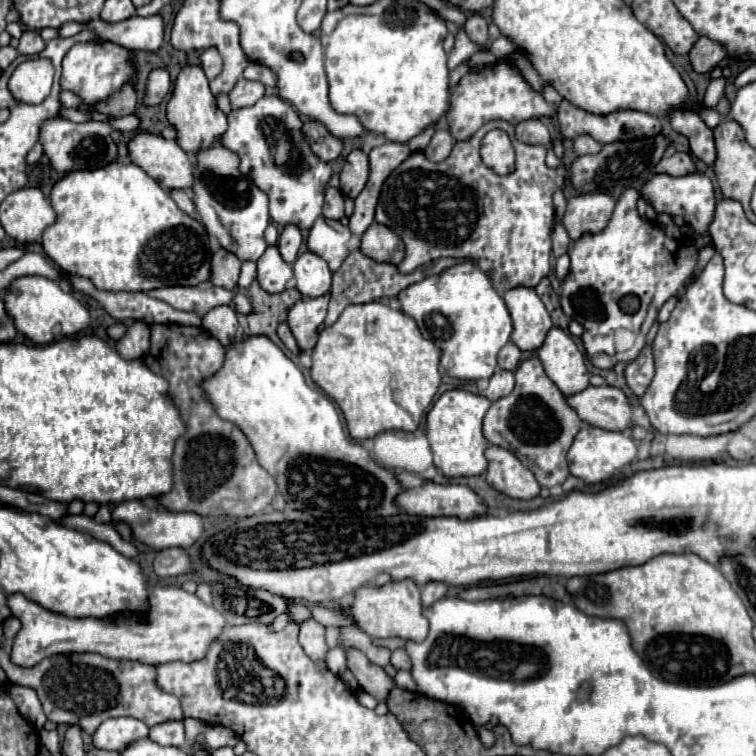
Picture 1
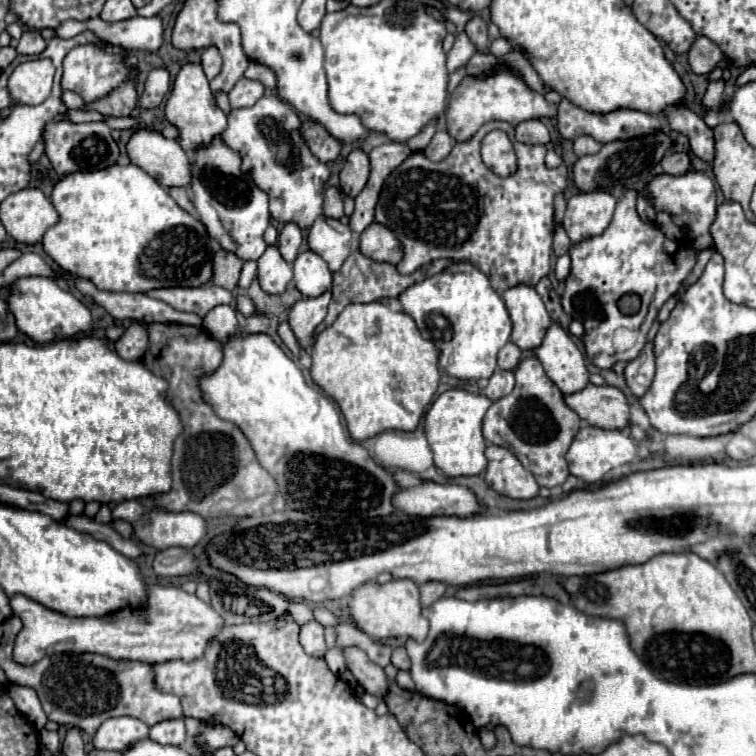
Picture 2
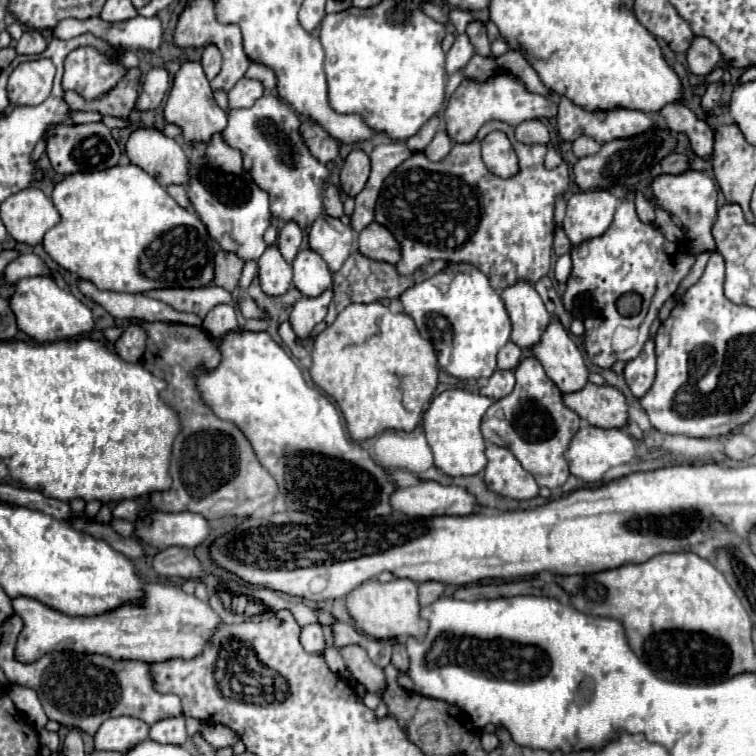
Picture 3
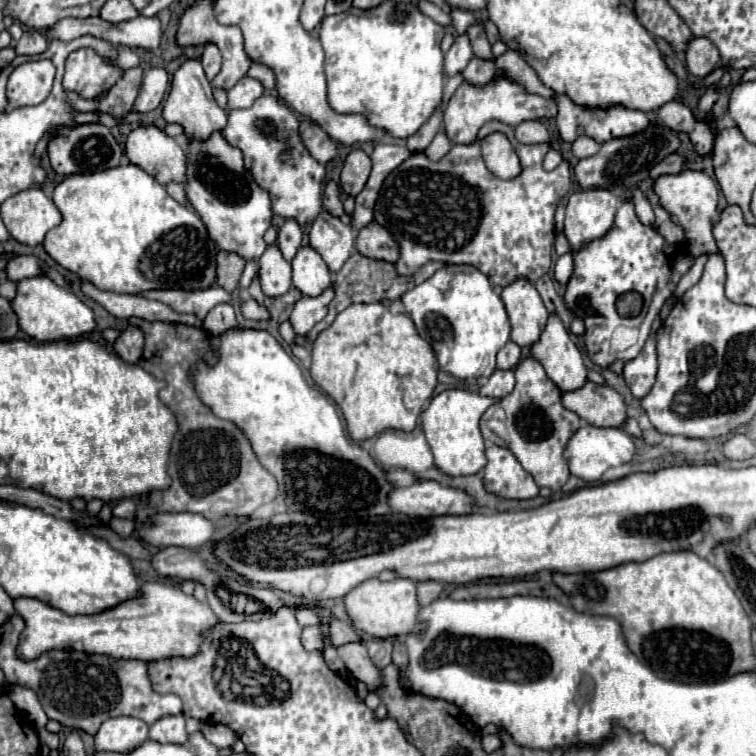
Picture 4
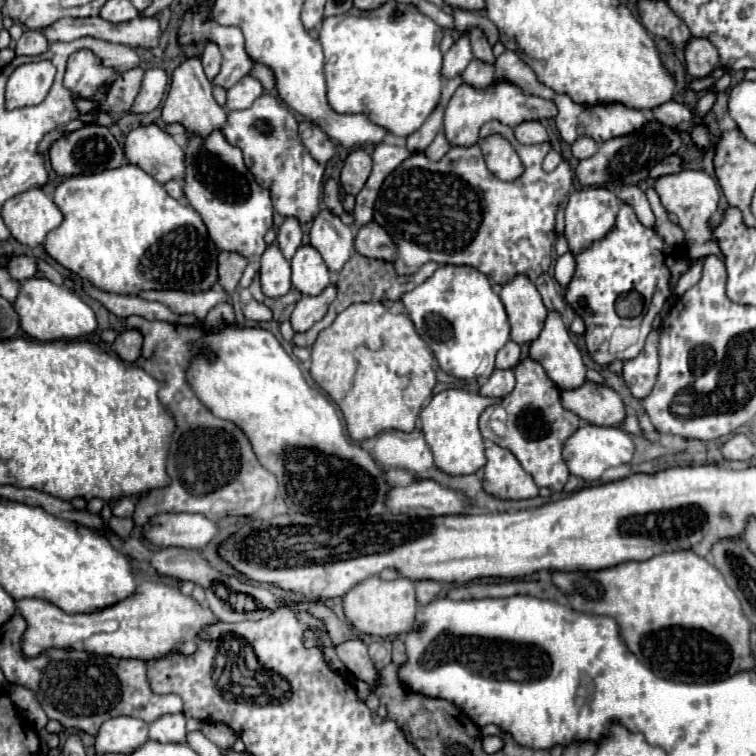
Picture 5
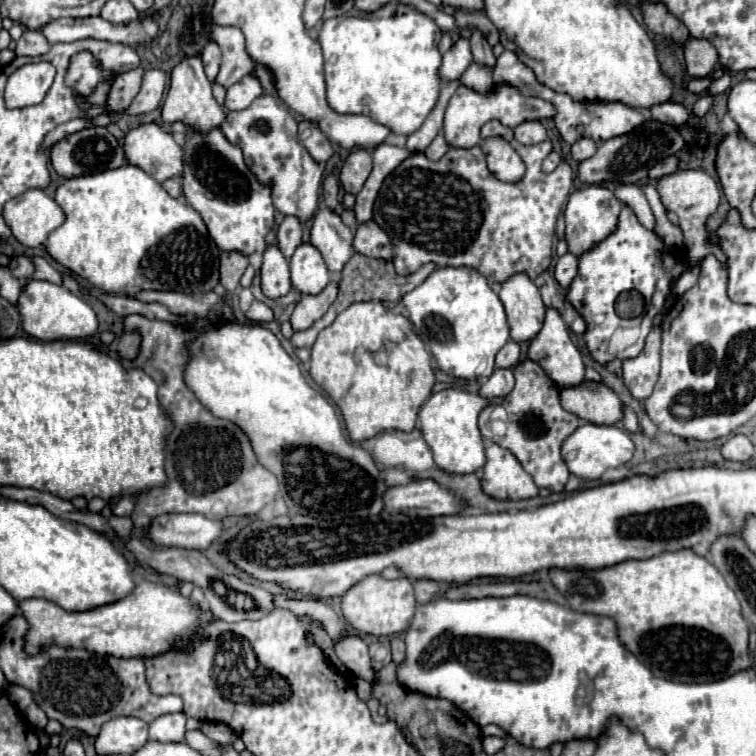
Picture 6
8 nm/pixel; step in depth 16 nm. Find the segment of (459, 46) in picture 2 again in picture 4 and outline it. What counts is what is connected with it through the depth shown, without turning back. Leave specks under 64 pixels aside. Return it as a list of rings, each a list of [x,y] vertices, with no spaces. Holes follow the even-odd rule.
[[[460,34],[456,38],[456,42],[452,44],[452,48],[446,52],[446,62],[444,62],[446,76],[462,72],[466,68],[466,64],[470,62],[472,56],[474,56],[474,52],[472,52],[472,44],[470,44],[468,36]]]

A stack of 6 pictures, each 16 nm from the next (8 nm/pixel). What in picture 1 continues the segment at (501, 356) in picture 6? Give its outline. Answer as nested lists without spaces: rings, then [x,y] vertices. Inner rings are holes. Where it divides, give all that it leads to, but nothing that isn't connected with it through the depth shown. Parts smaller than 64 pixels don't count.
[[[508,342],[508,344],[500,350],[500,354],[498,354],[498,366],[504,368],[504,370],[510,370],[510,372],[518,368],[520,360],[522,360],[522,352],[520,352],[520,348],[516,348],[516,344],[512,344],[512,342]]]

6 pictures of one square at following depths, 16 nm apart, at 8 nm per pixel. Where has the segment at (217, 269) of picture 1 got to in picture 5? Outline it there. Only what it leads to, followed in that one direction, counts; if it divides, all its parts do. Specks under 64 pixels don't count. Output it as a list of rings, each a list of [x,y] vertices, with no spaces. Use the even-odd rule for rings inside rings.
[[[220,252],[218,254],[218,284],[226,292],[234,292],[246,264],[248,260],[236,252]]]

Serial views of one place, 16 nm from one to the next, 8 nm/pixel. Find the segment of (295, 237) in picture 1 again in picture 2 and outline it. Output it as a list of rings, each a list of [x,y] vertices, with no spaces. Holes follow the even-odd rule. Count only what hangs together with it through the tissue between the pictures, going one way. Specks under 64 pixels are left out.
[[[286,224],[278,236],[278,250],[286,262],[294,262],[302,244],[302,232],[296,224]]]

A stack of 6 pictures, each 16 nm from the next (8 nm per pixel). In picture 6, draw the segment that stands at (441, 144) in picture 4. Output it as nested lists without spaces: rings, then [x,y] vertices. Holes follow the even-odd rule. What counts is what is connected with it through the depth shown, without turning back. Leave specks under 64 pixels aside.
[[[438,134],[438,136],[432,140],[432,144],[426,148],[424,154],[426,154],[430,160],[440,160],[448,150],[450,150],[450,144],[446,142],[444,134]]]

